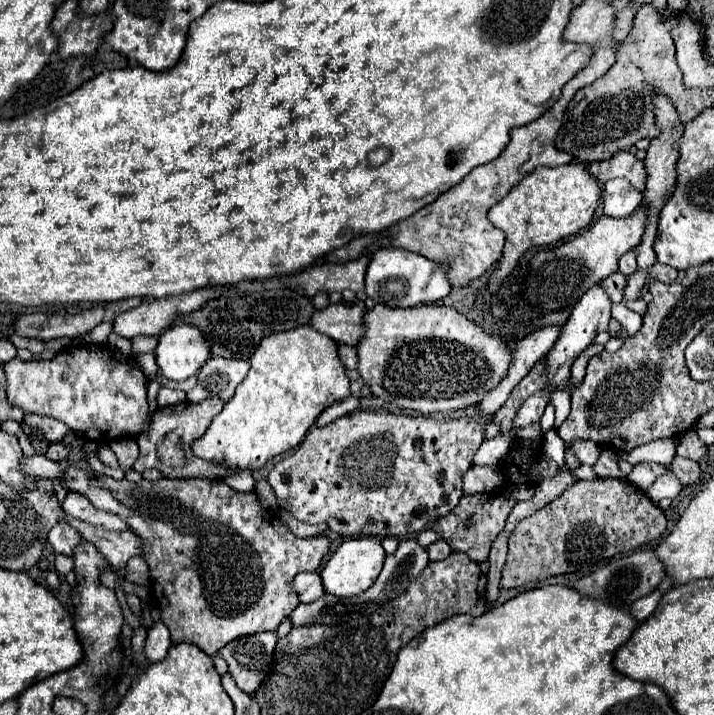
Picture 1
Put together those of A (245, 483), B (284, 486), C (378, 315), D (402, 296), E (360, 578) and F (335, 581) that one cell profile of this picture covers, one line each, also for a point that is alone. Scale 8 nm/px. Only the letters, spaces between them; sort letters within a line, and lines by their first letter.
A
B
C
D
E F

